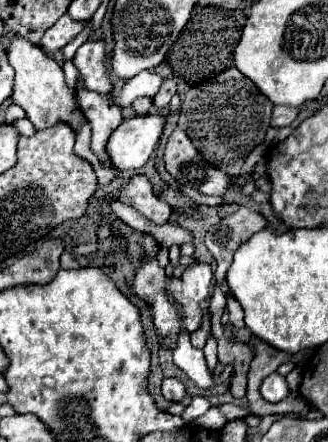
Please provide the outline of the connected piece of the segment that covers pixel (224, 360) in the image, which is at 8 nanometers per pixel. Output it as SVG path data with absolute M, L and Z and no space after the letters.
M213 314L211 316L211 332L217 338L219 344L219 362L225 366L233 366L233 376L231 376L231 394L235 398L245 398L245 388L247 388L247 370L249 362L253 360L253 350L239 340L227 340L223 336L223 326L221 326L221 316Z

